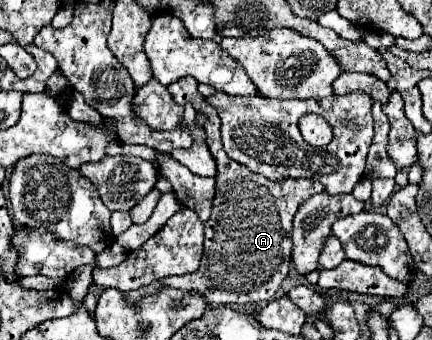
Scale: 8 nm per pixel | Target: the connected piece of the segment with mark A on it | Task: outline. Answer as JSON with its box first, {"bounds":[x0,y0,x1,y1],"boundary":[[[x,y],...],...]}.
{"bounds":[126,76,324,304],"boundary":[[[192,76],[180,78],[168,86],[172,92],[172,98],[180,104],[190,102],[196,112],[202,112],[206,116],[206,144],[216,160],[216,196],[212,202],[210,218],[204,226],[206,240],[204,240],[204,256],[202,264],[196,272],[184,274],[184,276],[172,276],[162,282],[154,282],[146,288],[126,292],[126,300],[138,302],[144,294],[158,292],[158,288],[172,286],[182,290],[198,290],[206,292],[206,300],[210,304],[262,304],[270,302],[276,292],[280,290],[280,284],[288,276],[288,264],[290,264],[290,252],[292,252],[292,218],[298,210],[298,206],[324,190],[324,186],[318,180],[308,178],[286,178],[286,180],[266,180],[264,176],[258,176],[250,172],[248,168],[242,168],[240,164],[234,164],[226,152],[222,152],[220,144],[220,118],[214,112],[210,104],[206,104],[206,98],[198,92],[198,82]]]}

